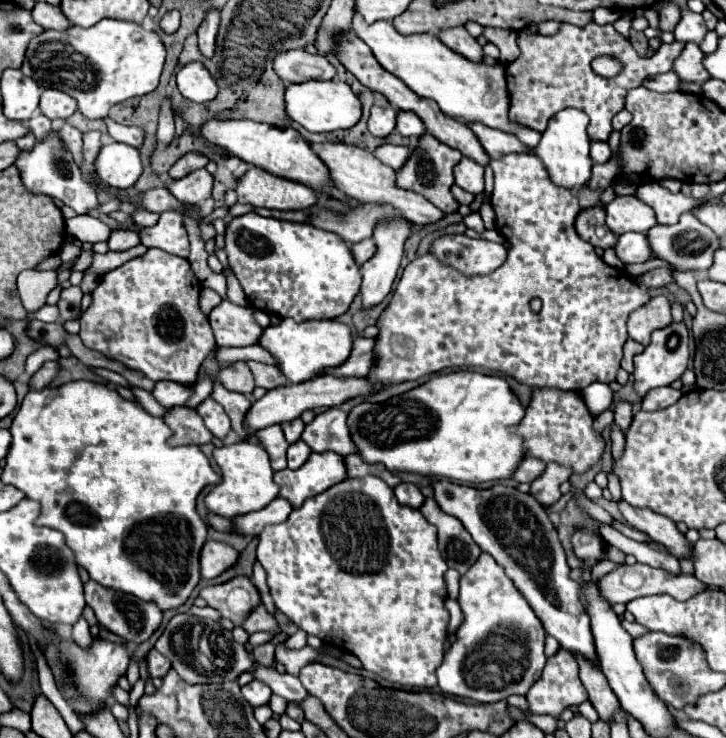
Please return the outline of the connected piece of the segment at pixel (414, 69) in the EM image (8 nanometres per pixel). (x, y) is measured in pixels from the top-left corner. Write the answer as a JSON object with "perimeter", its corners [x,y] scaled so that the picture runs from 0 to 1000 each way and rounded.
{"perimeter":[[[488,22],[485,30],[488,43],[493,51],[499,51],[523,89],[551,106],[567,125],[573,125],[581,133],[598,136],[606,149],[639,168],[647,165],[664,165],[675,173],[686,173],[691,179],[713,184],[716,192],[722,192],[727,201],[736,201],[744,192],[744,179],[736,179],[733,173],[719,173],[719,168],[708,168],[700,160],[700,119],[697,119],[697,106],[694,106],[694,87],[650,87],[650,81],[642,81],[639,76],[631,76],[631,70],[620,70],[614,60],[606,57],[603,49],[598,46],[565,46],[554,49],[545,43],[545,38],[526,27],[515,33],[504,33],[499,22]]]}

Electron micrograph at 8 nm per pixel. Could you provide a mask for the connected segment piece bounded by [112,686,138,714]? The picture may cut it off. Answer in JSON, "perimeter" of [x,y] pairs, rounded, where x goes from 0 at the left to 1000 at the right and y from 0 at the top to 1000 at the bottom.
{"perimeter":[[[157,930],[157,932],[154,932],[154,946],[157,946],[160,951],[165,951],[168,957],[174,957],[176,962],[185,962],[185,967],[190,967],[190,957],[185,957],[185,959],[182,959],[176,938],[174,938],[174,935],[168,935],[165,930]]]}

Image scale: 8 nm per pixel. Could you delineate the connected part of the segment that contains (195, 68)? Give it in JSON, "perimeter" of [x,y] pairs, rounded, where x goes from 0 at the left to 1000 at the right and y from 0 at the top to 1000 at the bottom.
{"perimeter":[[[278,84],[253,87],[242,103],[242,111],[248,127],[264,138],[287,138],[300,127],[298,111]]]}

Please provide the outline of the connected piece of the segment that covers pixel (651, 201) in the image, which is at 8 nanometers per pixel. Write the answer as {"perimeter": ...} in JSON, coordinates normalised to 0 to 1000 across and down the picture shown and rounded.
{"perimeter":[[[906,247],[882,249],[876,257],[876,268],[882,268],[887,276],[893,276],[904,287],[906,304],[931,304],[937,290],[953,285],[961,274],[942,263],[926,263]]]}

